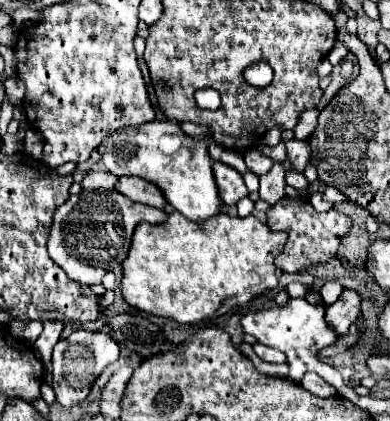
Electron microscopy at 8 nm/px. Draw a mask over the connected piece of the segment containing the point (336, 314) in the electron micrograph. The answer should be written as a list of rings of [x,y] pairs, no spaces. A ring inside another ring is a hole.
[[[344,289],[340,299],[326,307],[326,321],[334,327],[334,331],[338,331],[340,337],[348,333],[350,325],[360,315],[360,303],[362,303],[362,295],[358,291]]]

